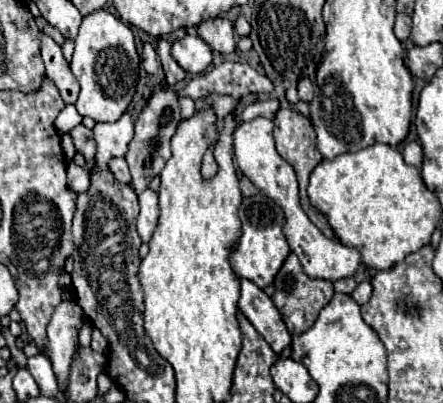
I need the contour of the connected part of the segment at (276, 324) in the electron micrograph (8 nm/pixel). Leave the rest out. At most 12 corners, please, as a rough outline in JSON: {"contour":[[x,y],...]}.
{"contour":[[240,279],[238,307],[274,353],[290,333],[272,299]]}

